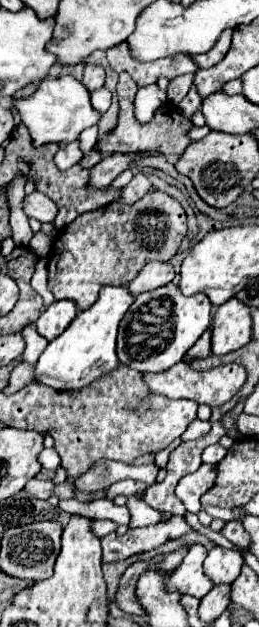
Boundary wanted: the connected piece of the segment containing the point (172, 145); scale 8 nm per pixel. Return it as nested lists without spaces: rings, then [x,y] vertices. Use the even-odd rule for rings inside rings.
[[[127,72],[119,74],[119,82],[117,82],[117,96],[119,96],[119,116],[117,116],[117,126],[113,128],[113,132],[109,132],[107,136],[101,136],[95,144],[95,150],[103,152],[103,154],[115,154],[115,152],[123,152],[123,154],[131,154],[131,152],[161,152],[161,154],[181,154],[191,140],[187,138],[187,132],[193,128],[191,120],[183,118],[177,110],[177,106],[173,104],[165,104],[163,108],[159,108],[159,112],[155,112],[153,120],[149,124],[139,124],[133,118],[133,98],[137,92],[137,84],[131,80],[131,76],[127,76]]]

